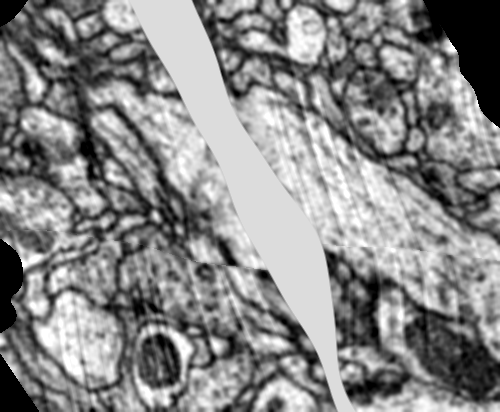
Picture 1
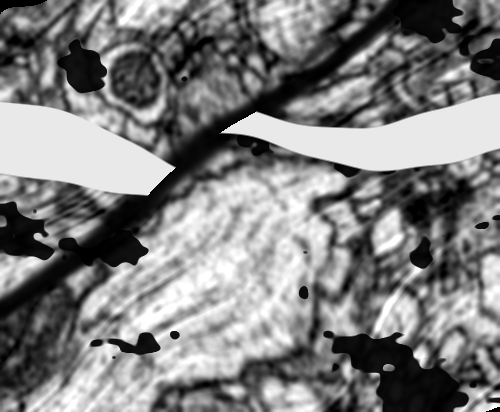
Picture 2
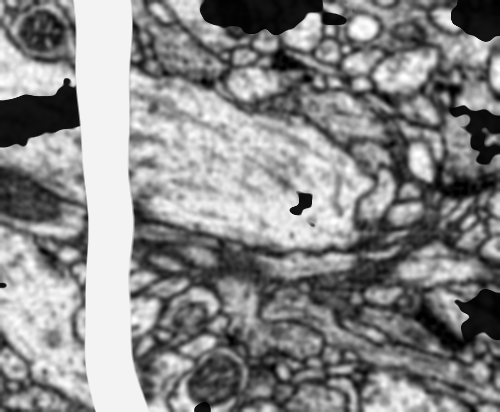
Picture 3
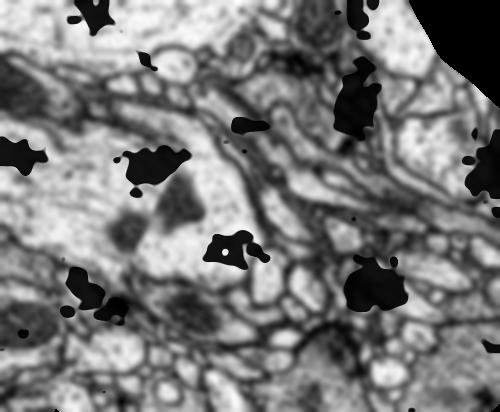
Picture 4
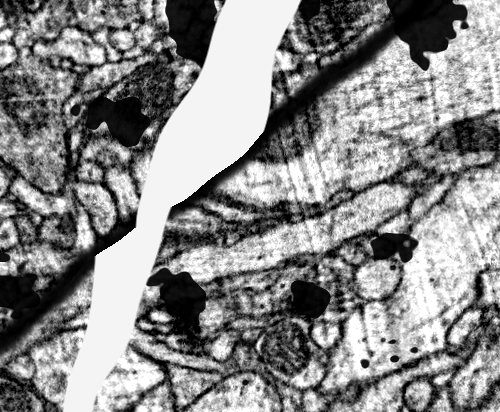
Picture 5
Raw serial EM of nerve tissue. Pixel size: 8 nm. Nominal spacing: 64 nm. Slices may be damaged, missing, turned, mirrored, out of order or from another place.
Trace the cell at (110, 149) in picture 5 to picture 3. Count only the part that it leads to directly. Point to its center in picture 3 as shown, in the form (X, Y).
(374, 155)

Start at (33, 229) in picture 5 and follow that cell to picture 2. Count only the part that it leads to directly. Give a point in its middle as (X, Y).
(435, 94)

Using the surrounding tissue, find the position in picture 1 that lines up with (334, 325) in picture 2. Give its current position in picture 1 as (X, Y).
(316, 91)

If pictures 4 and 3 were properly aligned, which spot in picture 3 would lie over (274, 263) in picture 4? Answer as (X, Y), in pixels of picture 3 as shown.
(367, 220)

